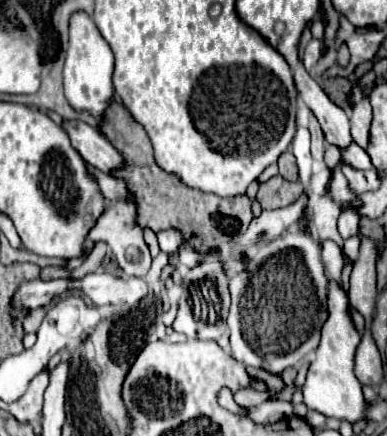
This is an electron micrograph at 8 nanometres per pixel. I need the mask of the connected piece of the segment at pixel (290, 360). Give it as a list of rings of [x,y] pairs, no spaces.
[[[286,230],[274,242],[256,250],[256,254],[246,262],[246,272],[230,280],[232,304],[226,322],[234,330],[230,336],[232,356],[246,366],[254,366],[254,352],[258,348],[258,362],[266,372],[280,374],[282,370],[296,366],[320,342],[320,326],[326,320],[326,286],[328,280],[320,262],[320,246],[310,232]]]

